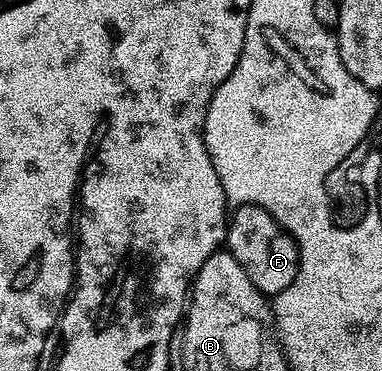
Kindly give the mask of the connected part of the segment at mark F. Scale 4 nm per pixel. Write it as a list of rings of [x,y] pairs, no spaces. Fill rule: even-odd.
[[[253,201],[229,204],[225,246],[230,255],[240,261],[252,285],[256,285],[256,289],[260,289],[267,297],[279,295],[283,298],[287,293],[292,293],[295,281],[303,274],[305,267],[302,266],[302,243],[296,244],[295,241],[299,235],[298,228],[286,224],[284,217],[276,214],[276,209],[263,208],[261,203]]]

